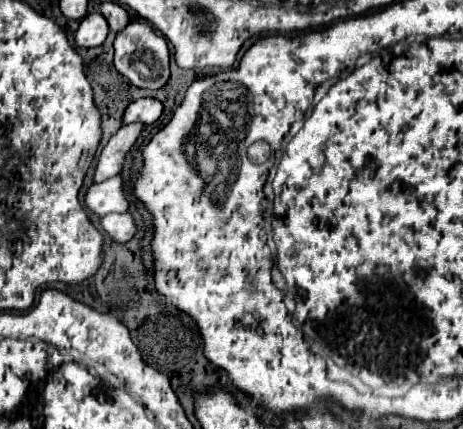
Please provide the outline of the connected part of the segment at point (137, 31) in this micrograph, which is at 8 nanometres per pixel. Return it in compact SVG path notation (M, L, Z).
M130 22L114 40L114 68L130 80L130 84L148 90L160 90L170 78L170 52L162 36L146 22Z

